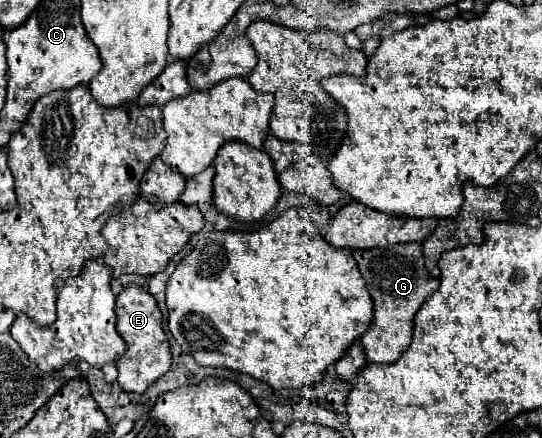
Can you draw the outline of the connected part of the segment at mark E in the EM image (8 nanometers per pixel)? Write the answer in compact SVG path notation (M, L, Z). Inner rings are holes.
M131 284L117 296L115 314L117 332L127 344L127 352L121 356L121 360L117 360L117 382L125 392L143 394L155 380L159 380L171 368L169 340L161 328L161 312L157 308L157 300L145 288Z

